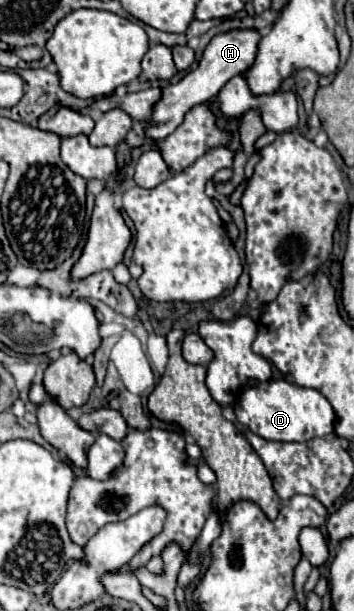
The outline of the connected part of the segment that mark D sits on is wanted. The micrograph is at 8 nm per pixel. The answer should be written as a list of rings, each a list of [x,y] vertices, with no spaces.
[[[285,379],[253,383],[241,389],[235,405],[237,421],[255,435],[269,441],[309,441],[333,433],[335,413],[329,401],[315,389],[305,389]]]

